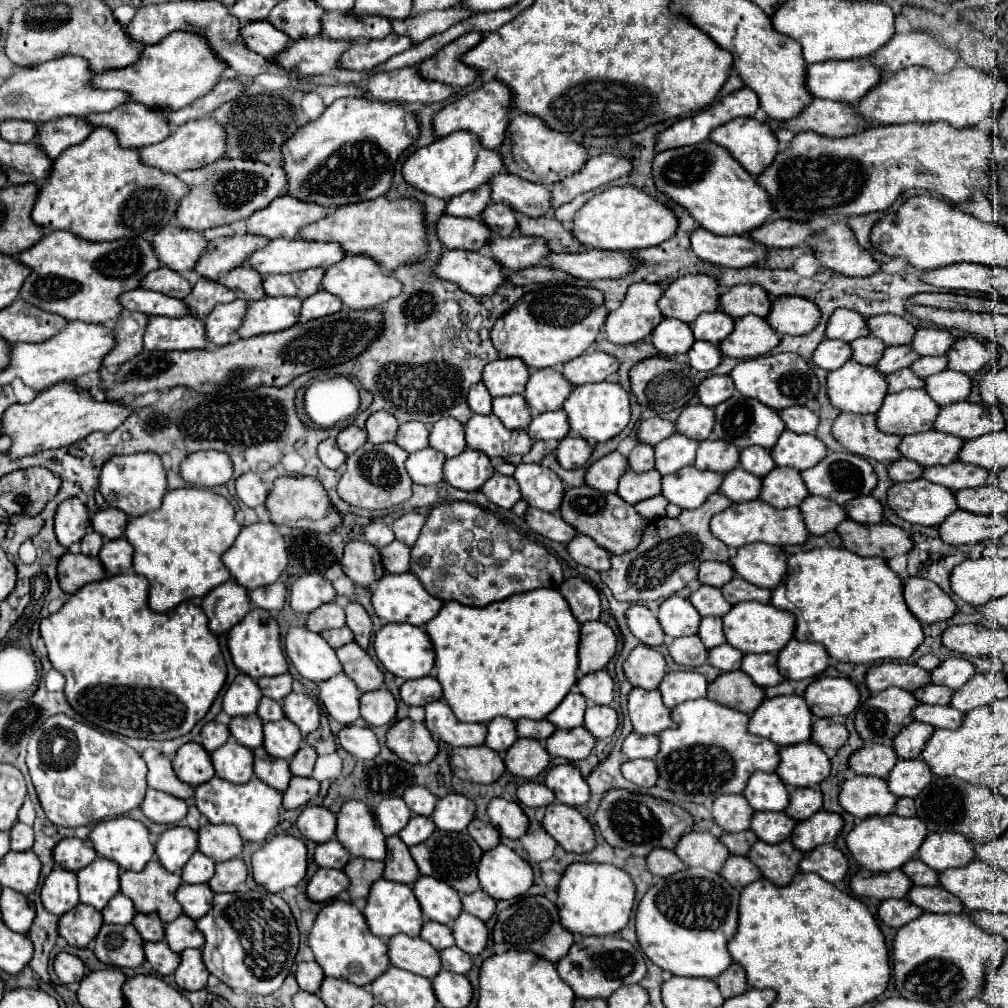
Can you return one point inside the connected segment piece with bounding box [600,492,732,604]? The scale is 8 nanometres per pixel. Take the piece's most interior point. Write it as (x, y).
(671, 550)

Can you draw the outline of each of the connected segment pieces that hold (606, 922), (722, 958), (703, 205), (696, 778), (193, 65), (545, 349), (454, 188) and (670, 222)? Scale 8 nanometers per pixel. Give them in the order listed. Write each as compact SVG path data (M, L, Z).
M572 862L564 870L556 892L556 908L564 930L580 936L606 936L620 932L628 924L636 890L630 876L612 864Z
M684 868L654 884L636 908L636 936L642 952L674 976L716 978L732 958L726 942L738 924L738 890L706 868Z
M712 140L656 154L654 182L658 190L662 190L680 206L688 208L702 228L714 234L746 236L766 224L766 220L774 214L768 192L760 188L756 178L748 174L740 162L728 154L728 150L722 150L722 146Z
M700 698L700 700L688 700L684 704L678 704L676 708L672 708L670 716L676 722L676 728L664 730L658 734L660 750L654 758L654 762L656 762L660 778L668 784L668 788L672 792L686 794L686 798L694 804L710 806L710 802L722 794L740 794L746 788L746 782L752 776L752 772L756 772L756 770L774 772L780 762L778 746L774 742L770 742L768 738L754 736L746 730L748 714L744 714L744 712L732 710L728 706L712 702L708 698Z
M172 32L160 44L144 46L142 58L126 68L110 70L104 74L96 74L92 84L102 90L126 90L130 100L142 102L146 106L160 106L162 110L180 110L192 104L196 98L208 94L220 80L222 72L228 68L228 62L220 60L214 50L210 50L210 42L202 34L194 32Z
M554 284L524 294L510 312L498 318L490 334L500 356L516 356L528 368L560 368L596 340L606 314L602 292L574 284Z
M454 132L438 138L426 148L418 148L402 166L402 174L408 184L438 198L454 198L462 192L476 190L476 186L486 184L488 178L492 178L492 174L500 174L500 170L504 170L500 152L480 146L480 138L468 132Z
M614 186L596 194L578 210L574 216L572 232L582 244L590 244L592 248L634 252L658 246L660 242L672 238L672 234L676 234L676 224L678 218L674 210L644 190L636 186Z

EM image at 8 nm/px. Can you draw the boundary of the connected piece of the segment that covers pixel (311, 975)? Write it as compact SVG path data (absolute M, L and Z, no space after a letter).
M300 962L296 968L296 982L302 990L318 994L320 984L324 980L324 974L316 962Z

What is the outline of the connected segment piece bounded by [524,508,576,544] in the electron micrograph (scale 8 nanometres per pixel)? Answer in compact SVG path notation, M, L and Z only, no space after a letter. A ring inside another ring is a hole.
M528 508L524 514L524 520L536 534L540 534L548 540L554 540L554 542L566 544L576 534L576 530L570 524L566 524L556 512L544 512L538 508Z

